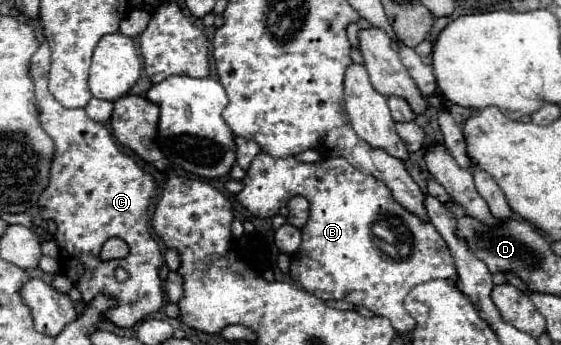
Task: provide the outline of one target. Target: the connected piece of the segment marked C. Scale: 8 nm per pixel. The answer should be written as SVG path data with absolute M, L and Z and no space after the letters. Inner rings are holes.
M43 42L31 58L29 72L35 84L39 122L55 140L55 158L51 164L51 182L39 198L39 214L43 220L55 220L61 270L67 278L71 278L75 288L81 290L83 302L93 300L93 296L101 292L117 296L121 304L111 308L105 316L115 326L133 328L145 316L155 314L165 300L163 280L159 276L163 256L149 226L149 206L155 196L155 178L139 168L139 164L121 150L107 126L91 120L85 108L69 110L55 100L47 88L49 66L51 50L49 44ZM113 236L127 242L129 256L123 260L103 262L99 258L101 246ZM119 266L129 272L125 282L115 278L115 268Z

